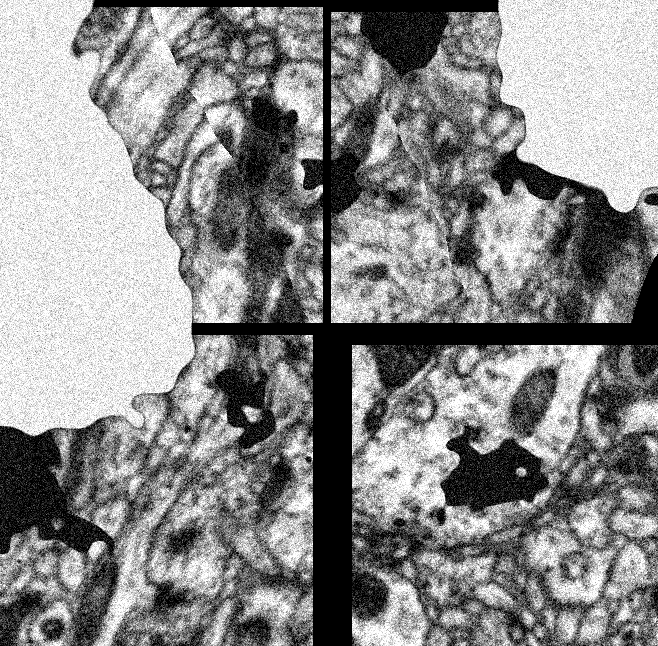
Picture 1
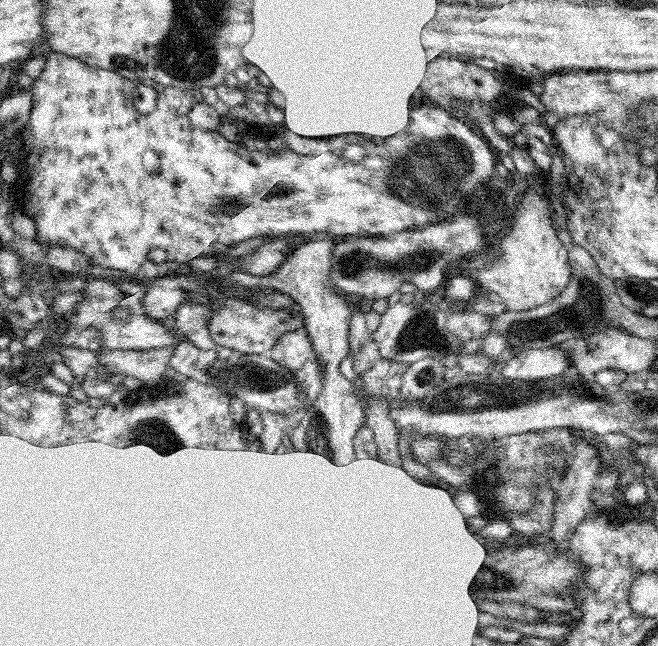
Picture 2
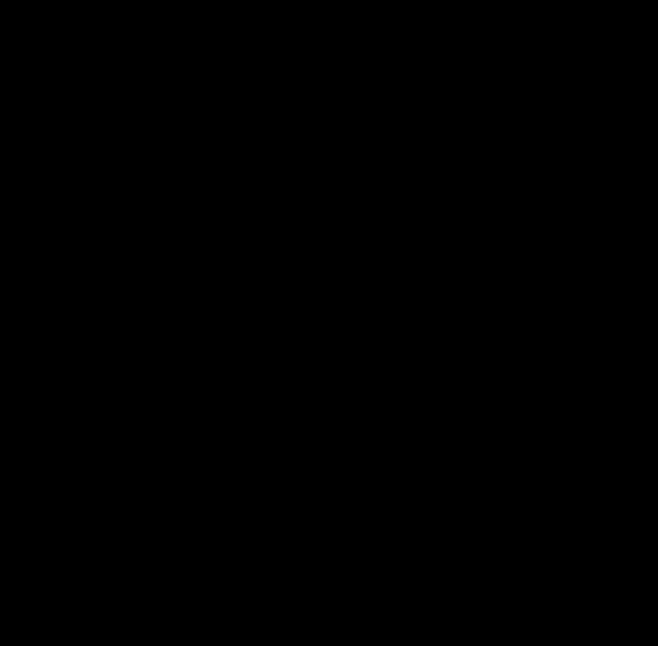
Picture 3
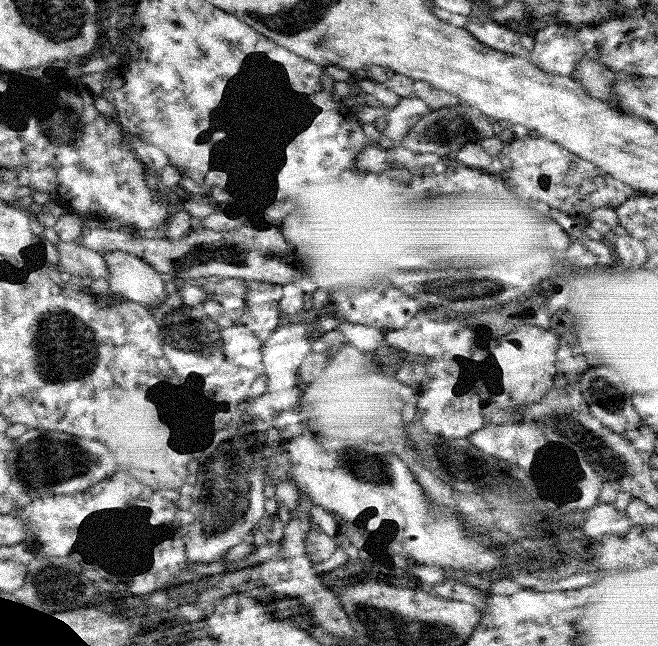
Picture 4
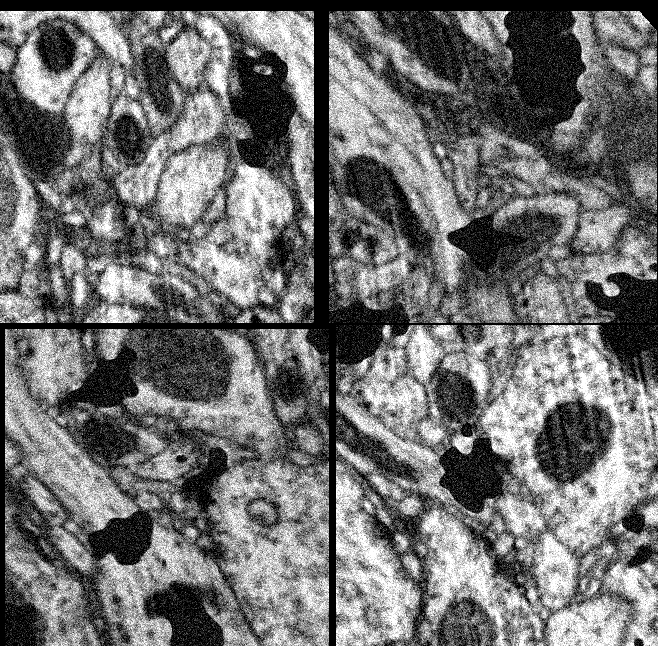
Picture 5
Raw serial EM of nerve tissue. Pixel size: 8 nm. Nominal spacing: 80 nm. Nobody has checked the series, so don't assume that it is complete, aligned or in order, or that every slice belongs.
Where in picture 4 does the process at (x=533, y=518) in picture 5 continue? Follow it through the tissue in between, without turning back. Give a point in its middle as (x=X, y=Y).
(x=75, y=259)

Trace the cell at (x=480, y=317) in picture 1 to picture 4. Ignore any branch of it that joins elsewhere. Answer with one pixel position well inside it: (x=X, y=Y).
(x=49, y=463)

